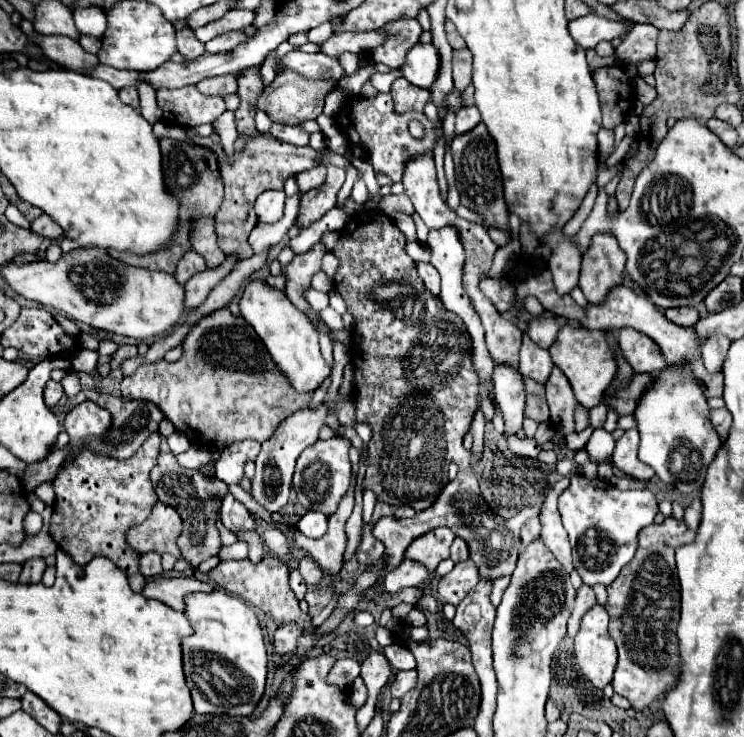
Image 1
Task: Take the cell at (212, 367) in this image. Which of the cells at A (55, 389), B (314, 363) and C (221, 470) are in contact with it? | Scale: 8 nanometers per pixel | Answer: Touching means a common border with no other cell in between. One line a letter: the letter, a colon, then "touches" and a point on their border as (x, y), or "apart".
A: apart
B: touches (272, 357)
C: touches (244, 440)

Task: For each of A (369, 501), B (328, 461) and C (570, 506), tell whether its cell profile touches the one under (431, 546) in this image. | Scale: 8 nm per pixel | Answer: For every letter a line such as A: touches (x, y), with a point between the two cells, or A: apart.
A: apart
B: apart
C: apart

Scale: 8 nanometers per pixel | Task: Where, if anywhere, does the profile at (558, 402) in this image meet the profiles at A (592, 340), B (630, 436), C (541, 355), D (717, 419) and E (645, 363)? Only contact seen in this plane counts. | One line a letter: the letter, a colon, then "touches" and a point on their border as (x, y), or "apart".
A: touches (570, 383)
B: apart
C: touches (548, 375)
D: apart
E: apart

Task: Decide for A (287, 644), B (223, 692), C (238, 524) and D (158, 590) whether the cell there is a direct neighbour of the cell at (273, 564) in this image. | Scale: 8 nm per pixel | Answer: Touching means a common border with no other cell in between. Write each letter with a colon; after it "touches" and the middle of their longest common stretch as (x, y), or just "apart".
A: touches (289, 622)
B: touches (239, 598)
C: apart
D: touches (211, 582)

